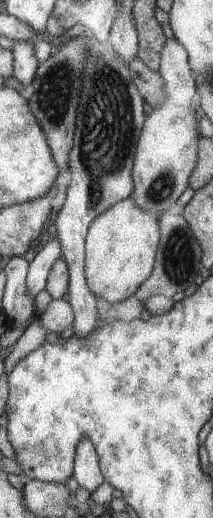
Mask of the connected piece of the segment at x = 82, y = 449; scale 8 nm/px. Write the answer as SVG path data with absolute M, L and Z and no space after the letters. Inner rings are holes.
M81 437L75 445L71 474L79 487L89 493L97 489L104 480L98 464L96 449L87 437Z

